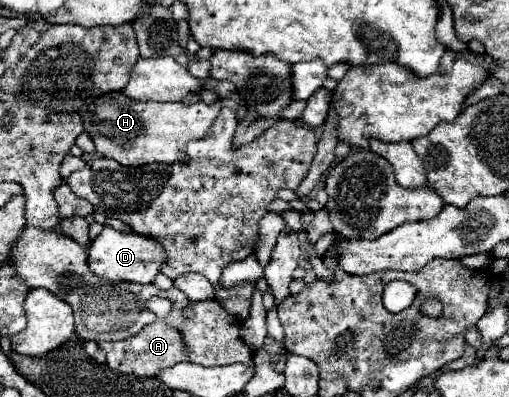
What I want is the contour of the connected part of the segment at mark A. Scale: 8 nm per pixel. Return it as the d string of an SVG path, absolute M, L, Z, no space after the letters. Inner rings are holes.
M155 320L153 324L145 326L139 334L121 340L121 342L99 342L99 346L107 354L107 366L123 372L123 374L135 374L135 376L149 376L155 378L161 370L175 366L177 362L189 360L189 350L185 350L185 340L181 338L179 330L173 330L163 320Z

